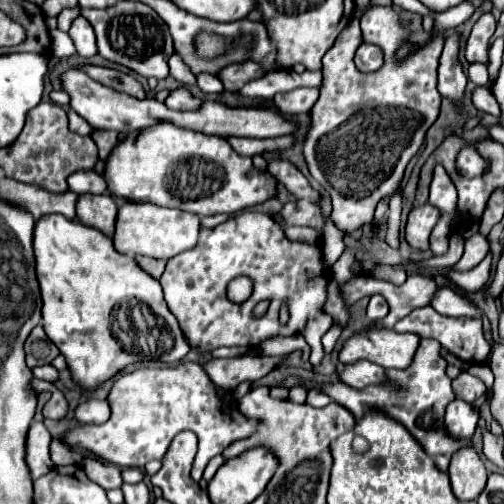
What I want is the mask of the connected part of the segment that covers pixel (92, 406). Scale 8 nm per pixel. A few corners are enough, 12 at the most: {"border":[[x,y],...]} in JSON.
{"border":[[89,399],[75,409],[79,423],[105,423],[107,401]]}

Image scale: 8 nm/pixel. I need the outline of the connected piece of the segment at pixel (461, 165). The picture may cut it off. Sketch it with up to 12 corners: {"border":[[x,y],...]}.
{"border":[[473,145],[457,155],[459,177],[483,175],[489,163]]}

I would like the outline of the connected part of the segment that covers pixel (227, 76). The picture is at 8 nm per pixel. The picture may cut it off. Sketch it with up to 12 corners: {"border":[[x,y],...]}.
{"border":[[233,63],[219,73],[225,91],[263,77],[267,65]]}

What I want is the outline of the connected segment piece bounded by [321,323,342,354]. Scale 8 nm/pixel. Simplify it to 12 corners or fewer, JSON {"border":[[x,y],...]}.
{"border":[[333,323],[322,337],[325,354],[331,353],[342,327]]}

